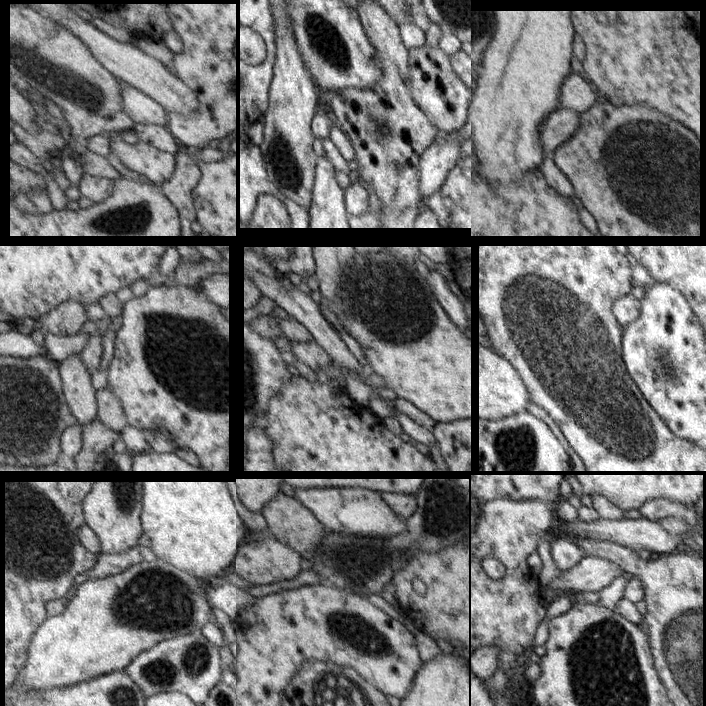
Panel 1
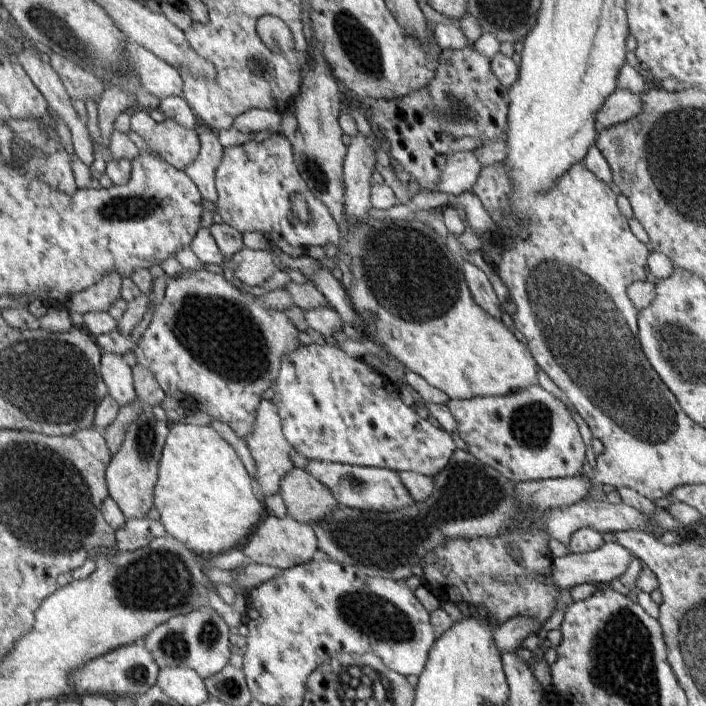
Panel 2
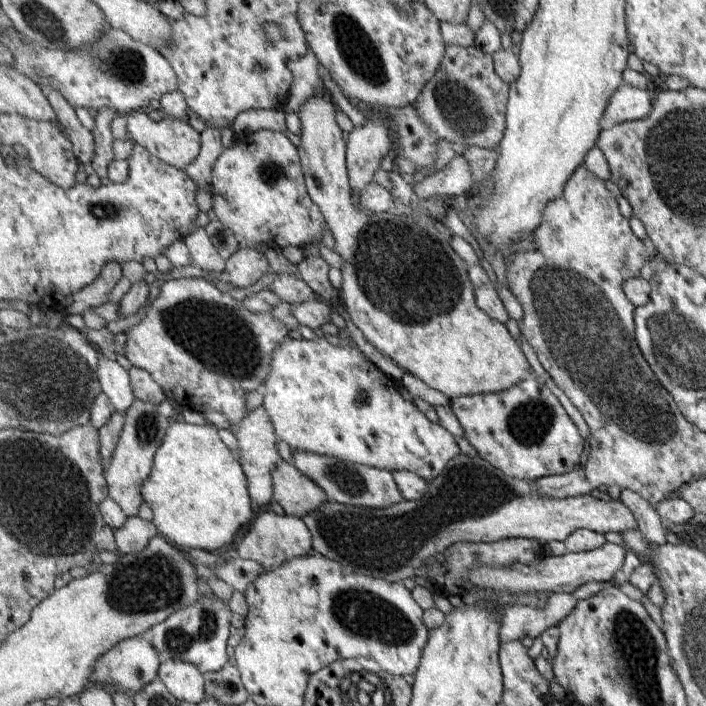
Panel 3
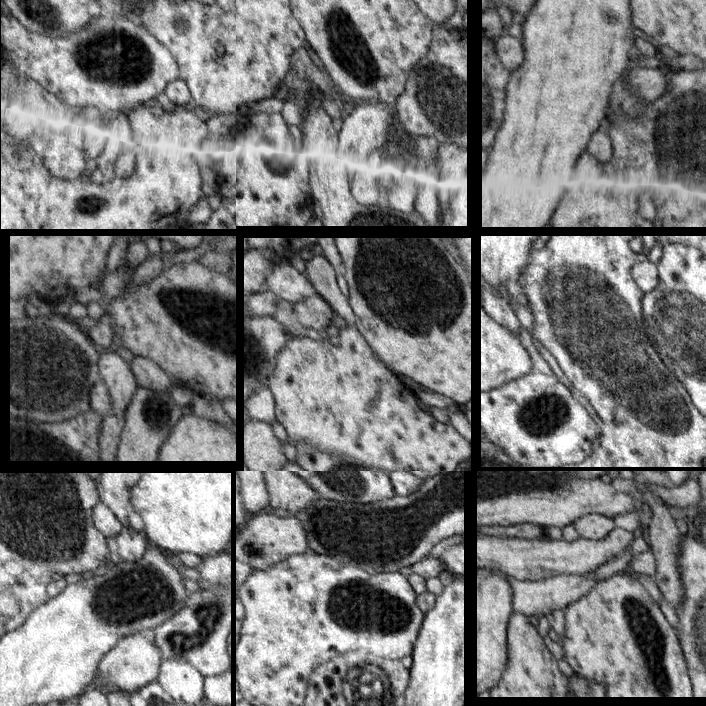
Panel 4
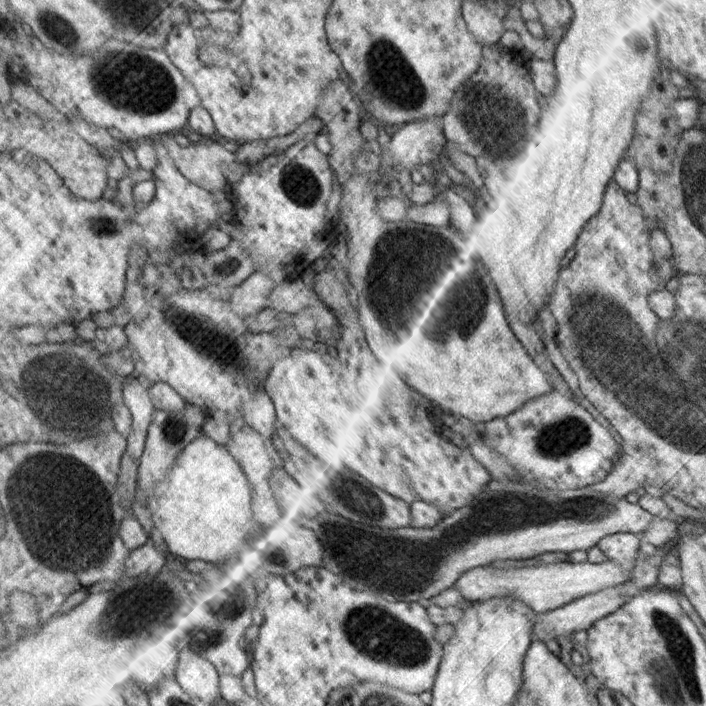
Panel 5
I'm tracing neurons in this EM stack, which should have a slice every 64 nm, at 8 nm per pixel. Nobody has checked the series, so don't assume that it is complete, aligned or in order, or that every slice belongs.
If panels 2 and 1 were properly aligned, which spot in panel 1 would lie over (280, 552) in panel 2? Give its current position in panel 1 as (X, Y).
(258, 568)

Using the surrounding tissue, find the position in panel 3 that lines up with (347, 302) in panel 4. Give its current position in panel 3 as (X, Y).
(338, 295)

